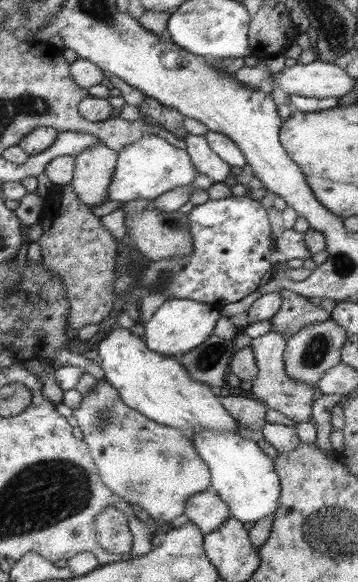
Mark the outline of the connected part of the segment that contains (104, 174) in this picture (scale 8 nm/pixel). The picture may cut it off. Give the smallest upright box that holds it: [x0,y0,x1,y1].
[70,143,117,207]

